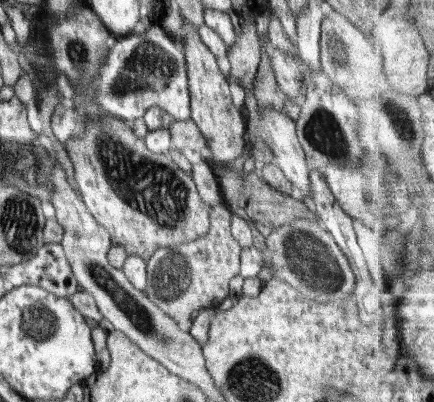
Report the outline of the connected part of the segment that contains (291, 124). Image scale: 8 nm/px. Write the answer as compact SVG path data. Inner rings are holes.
M257 105L256 113L250 114L247 129L254 128L256 135L254 139L260 137L267 143L273 151L274 163L284 172L284 175L300 189L305 203L311 203L311 181L309 180L309 167L306 161L305 151L297 136L297 129L294 120L290 116L283 115L282 112L270 109L270 107L260 111Z

